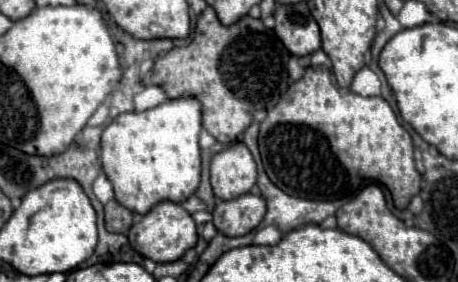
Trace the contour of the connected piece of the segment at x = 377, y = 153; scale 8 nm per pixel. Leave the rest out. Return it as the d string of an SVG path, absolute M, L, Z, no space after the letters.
M310 66L304 78L294 82L280 102L268 110L268 118L260 124L258 144L270 180L282 188L282 192L296 198L350 200L368 180L372 180L390 190L396 208L406 208L422 186L422 176L414 166L412 136L398 124L390 104L380 96L364 98L350 90L336 88L326 66Z

